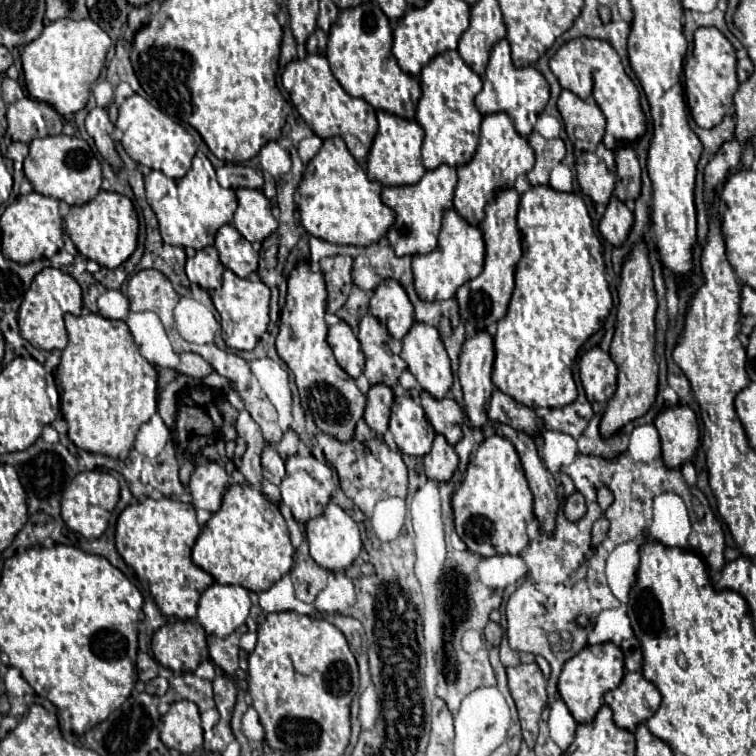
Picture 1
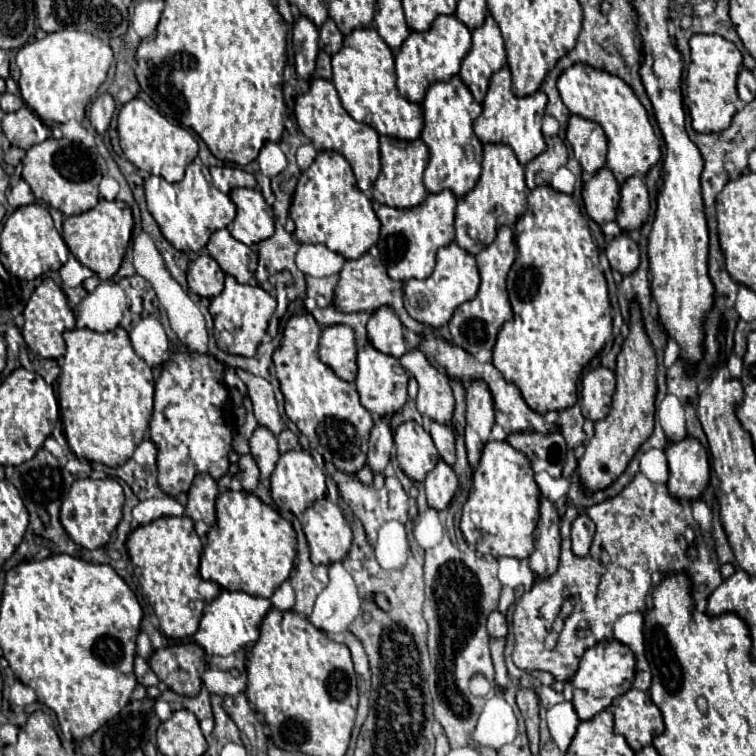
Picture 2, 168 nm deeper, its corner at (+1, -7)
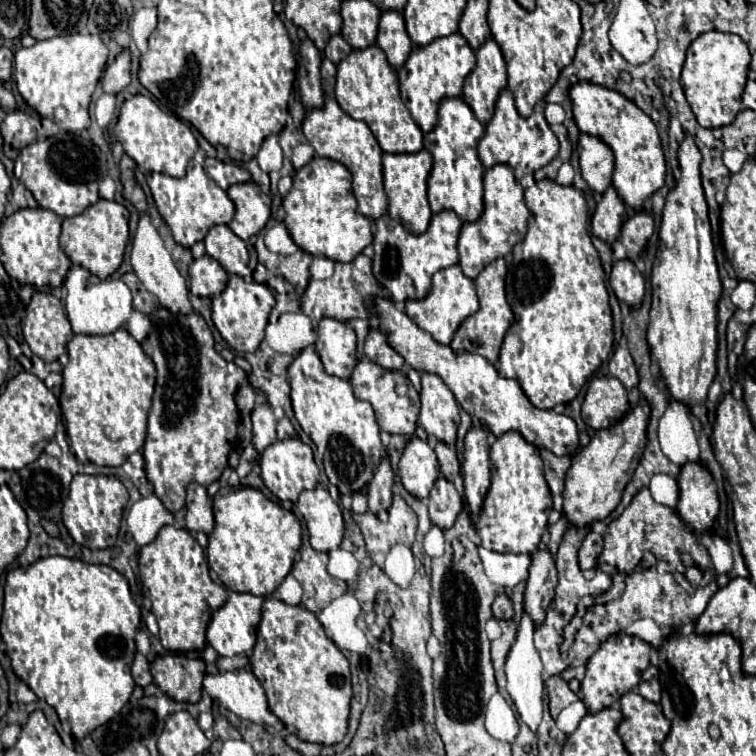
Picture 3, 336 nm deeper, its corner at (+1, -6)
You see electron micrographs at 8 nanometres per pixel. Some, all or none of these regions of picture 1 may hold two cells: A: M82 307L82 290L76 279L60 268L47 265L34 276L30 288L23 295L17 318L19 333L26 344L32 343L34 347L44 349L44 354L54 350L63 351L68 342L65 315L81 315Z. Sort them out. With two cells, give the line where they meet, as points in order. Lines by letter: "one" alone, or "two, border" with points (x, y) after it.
A: one

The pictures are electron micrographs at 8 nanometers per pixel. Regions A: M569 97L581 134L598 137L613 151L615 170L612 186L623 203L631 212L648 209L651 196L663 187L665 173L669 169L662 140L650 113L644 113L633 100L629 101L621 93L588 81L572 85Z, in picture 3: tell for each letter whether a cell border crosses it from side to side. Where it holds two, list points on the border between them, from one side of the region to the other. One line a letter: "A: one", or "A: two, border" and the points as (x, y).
A: one

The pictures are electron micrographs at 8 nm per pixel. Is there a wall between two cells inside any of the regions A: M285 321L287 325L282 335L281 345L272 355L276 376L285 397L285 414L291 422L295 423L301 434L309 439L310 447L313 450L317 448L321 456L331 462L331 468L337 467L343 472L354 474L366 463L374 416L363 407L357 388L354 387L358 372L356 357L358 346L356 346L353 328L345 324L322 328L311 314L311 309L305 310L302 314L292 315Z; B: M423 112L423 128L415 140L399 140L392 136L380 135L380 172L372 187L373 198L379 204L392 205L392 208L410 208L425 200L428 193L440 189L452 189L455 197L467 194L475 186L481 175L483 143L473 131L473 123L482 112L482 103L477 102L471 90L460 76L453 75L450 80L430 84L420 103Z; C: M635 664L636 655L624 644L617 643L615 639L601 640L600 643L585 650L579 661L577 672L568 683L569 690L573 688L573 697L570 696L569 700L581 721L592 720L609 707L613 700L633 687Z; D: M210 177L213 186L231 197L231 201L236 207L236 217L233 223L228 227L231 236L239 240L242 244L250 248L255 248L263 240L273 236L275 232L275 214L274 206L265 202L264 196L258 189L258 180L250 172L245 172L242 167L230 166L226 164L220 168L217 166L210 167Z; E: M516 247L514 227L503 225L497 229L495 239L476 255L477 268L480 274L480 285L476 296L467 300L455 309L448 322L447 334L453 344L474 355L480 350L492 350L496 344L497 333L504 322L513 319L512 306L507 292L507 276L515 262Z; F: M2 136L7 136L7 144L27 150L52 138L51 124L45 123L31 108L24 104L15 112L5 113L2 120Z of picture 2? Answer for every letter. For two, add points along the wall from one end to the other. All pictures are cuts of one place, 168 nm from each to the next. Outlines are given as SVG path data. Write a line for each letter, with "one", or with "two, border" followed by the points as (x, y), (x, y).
A: two, border (323, 328), (317, 345), (318, 357), (340, 377), (353, 383)
B: two, border (420, 137), (428, 150), (428, 160), (423, 171), (423, 185), (428, 192)
C: one
D: two, border (257, 189), (255, 187), (235, 187), (227, 194)
E: one
F: one

